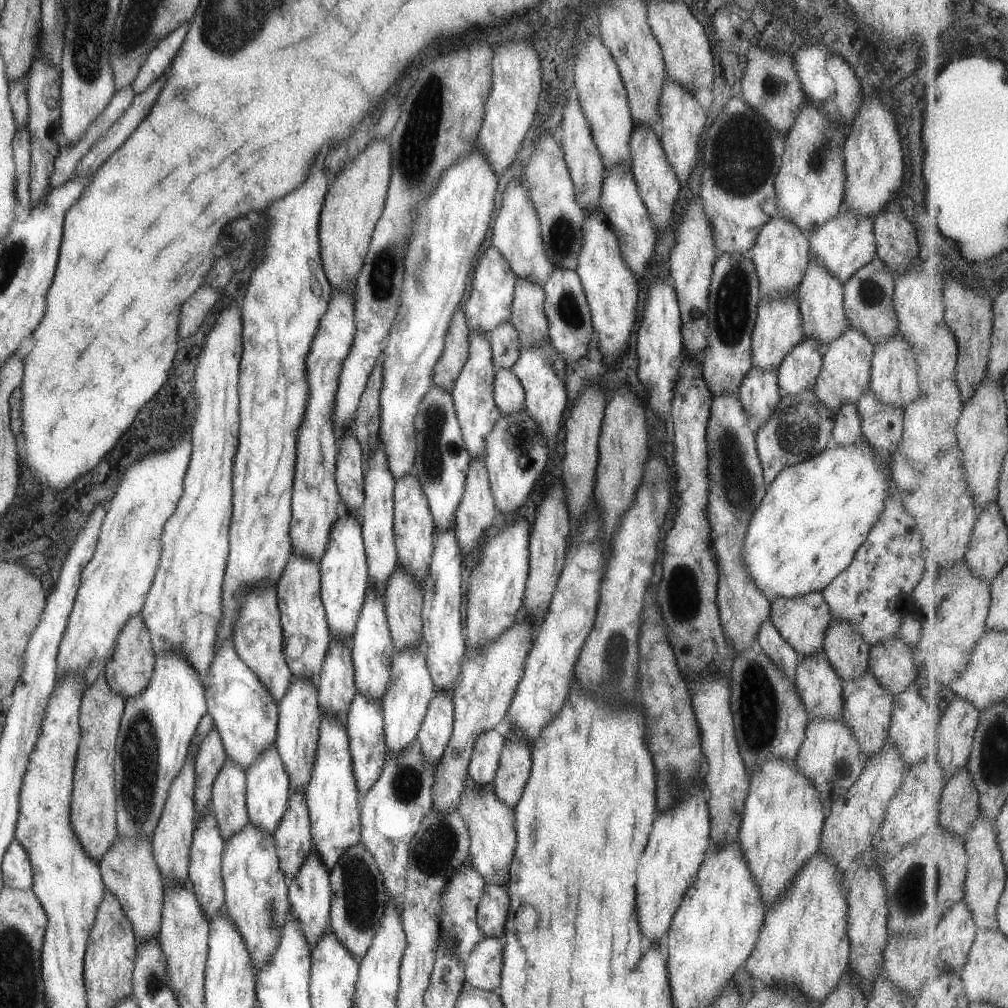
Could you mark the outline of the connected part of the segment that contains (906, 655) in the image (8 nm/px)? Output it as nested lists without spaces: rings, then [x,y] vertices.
[[[898,635],[869,650],[869,670],[894,699],[919,681],[912,652],[913,648],[904,644]]]

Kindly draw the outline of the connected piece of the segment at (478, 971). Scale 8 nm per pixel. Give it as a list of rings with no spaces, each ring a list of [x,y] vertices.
[[[485,936],[466,959],[465,980],[471,986],[487,991],[494,991],[500,986],[502,942],[499,938]]]

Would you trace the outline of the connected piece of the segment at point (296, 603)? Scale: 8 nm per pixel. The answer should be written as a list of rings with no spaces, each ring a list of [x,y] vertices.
[[[292,551],[284,567],[284,574],[276,582],[276,590],[283,630],[282,654],[286,664],[292,674],[310,674],[317,682],[331,639],[320,592],[320,563],[302,558]]]

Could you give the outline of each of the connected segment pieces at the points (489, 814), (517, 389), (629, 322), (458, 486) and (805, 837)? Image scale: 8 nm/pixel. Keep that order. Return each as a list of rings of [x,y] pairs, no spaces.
[[[470,777],[464,783],[464,790],[458,802],[457,811],[468,825],[470,835],[470,858],[472,868],[482,874],[488,885],[502,886],[508,882],[508,870],[516,846],[516,828],[514,828],[514,810],[500,802],[492,784],[476,786]]]
[[[501,368],[494,376],[494,400],[500,416],[525,409],[525,392],[511,368]]]
[[[588,212],[582,226],[582,250],[578,254],[576,271],[582,280],[584,294],[592,313],[594,335],[599,343],[603,359],[610,362],[622,350],[622,356],[628,351],[628,338],[636,321],[638,304],[638,280],[634,272],[626,266],[620,254],[620,242],[616,232],[610,228],[603,212]]]
[[[432,385],[426,396],[420,400],[414,418],[414,428],[416,428],[417,446],[414,474],[422,484],[422,490],[428,498],[430,514],[436,524],[433,536],[438,536],[440,532],[455,528],[456,508],[462,502],[471,461],[456,418],[455,404],[448,390],[444,390],[442,386]]]
[[[780,758],[764,760],[760,766],[752,768],[749,776],[750,792],[745,800],[738,842],[748,870],[760,888],[764,908],[768,910],[819,851],[827,810],[820,802],[819,790],[814,788],[810,778],[798,772],[796,763]]]

